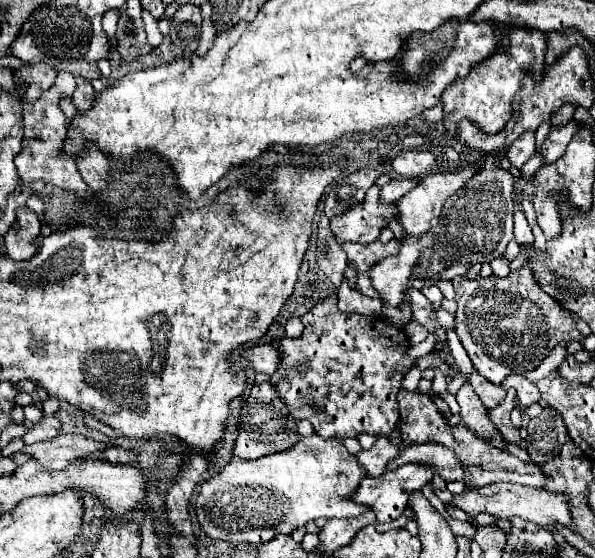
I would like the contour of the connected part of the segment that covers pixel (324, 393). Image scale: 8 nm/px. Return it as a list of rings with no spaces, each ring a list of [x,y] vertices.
[[[331,294],[321,298],[307,314],[301,316],[305,326],[299,338],[283,336],[275,342],[275,348],[281,354],[279,370],[271,376],[271,384],[275,386],[279,398],[283,398],[285,406],[297,420],[309,420],[315,426],[315,432],[321,438],[355,438],[361,432],[379,436],[391,434],[399,420],[397,392],[401,390],[401,382],[405,374],[417,364],[409,352],[409,340],[405,330],[393,326],[381,318],[363,316],[363,314],[345,314],[337,308],[337,296]]]

